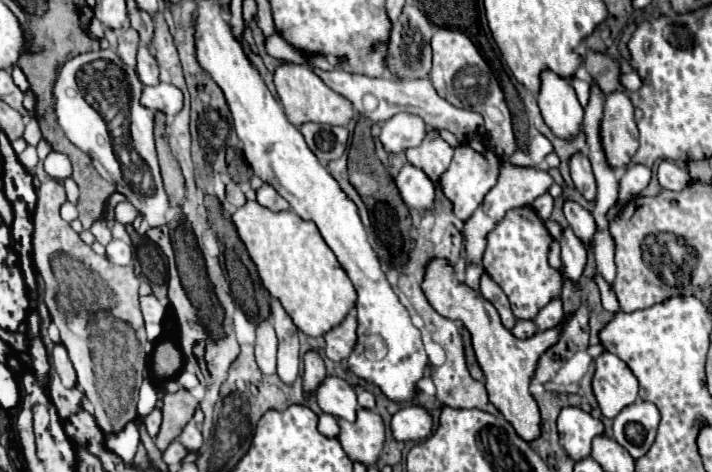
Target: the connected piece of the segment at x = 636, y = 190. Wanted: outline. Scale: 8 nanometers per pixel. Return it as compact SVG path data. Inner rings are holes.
M628 166L624 176L620 178L620 200L632 200L636 198L646 186L648 186L648 168L646 166Z

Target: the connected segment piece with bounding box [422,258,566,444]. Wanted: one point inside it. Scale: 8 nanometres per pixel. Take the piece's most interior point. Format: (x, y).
(509, 364)

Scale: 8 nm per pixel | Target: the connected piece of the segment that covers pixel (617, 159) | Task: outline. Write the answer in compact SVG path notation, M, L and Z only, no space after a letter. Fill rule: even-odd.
M616 90L608 94L602 118L602 148L612 168L628 166L638 150L638 128L634 122L634 104L628 94Z

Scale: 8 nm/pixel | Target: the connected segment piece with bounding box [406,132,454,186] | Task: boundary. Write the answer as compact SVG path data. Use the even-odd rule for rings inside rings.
M426 132L424 142L418 148L406 150L406 158L412 166L420 168L438 186L442 172L446 172L446 168L450 166L452 152L454 150L434 132Z

